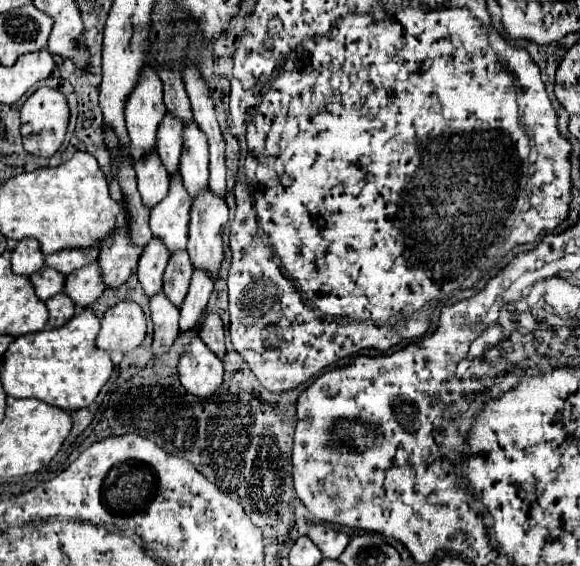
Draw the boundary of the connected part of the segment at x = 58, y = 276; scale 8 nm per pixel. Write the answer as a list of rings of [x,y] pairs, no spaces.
[[[42,267],[40,271],[36,271],[36,275],[30,275],[30,281],[36,289],[36,295],[42,301],[46,301],[64,289],[66,275],[62,275],[60,271],[56,271],[52,267]]]

